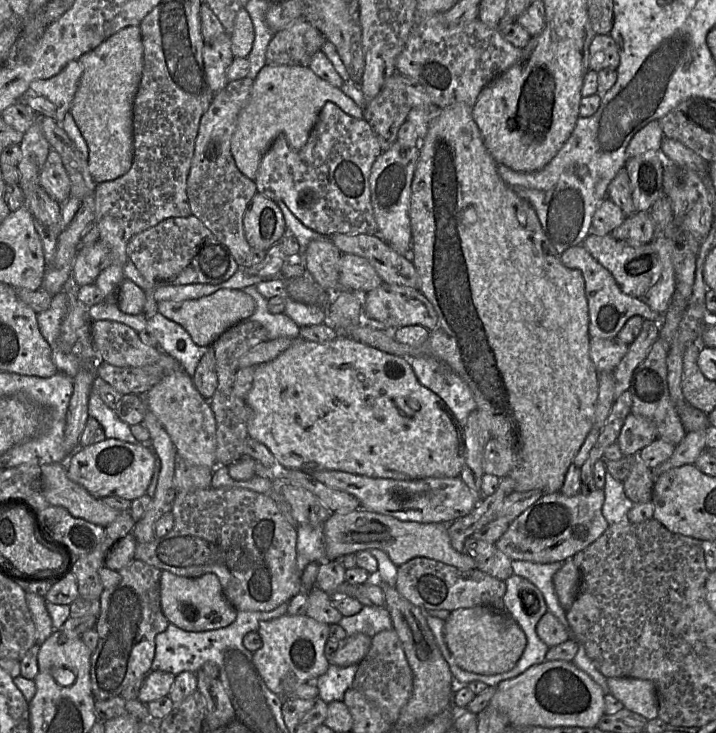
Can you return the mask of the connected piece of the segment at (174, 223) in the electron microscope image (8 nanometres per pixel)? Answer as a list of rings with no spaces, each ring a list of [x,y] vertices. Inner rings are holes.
[[[195,216],[169,218],[135,236],[127,244],[127,256],[147,282],[145,318],[158,313],[154,291],[168,285],[212,284],[229,280],[240,268],[228,248]]]

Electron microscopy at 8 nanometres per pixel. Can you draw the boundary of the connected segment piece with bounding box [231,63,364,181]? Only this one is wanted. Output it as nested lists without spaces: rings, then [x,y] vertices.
[[[266,63],[254,80],[249,102],[239,114],[237,126],[231,139],[231,154],[239,171],[250,180],[255,181],[262,157],[279,137],[285,137],[293,150],[298,151],[302,149],[317,122],[321,109],[327,102],[334,103],[343,112],[356,119],[364,118],[364,108],[358,106],[340,88],[321,79],[308,67],[271,65]]]

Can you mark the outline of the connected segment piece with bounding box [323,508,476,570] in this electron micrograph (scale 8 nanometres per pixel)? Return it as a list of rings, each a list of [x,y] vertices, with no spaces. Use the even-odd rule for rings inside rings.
[[[362,508],[352,511],[334,512],[323,525],[325,561],[355,554],[367,549],[384,551],[399,567],[415,557],[426,557],[461,570],[476,568],[474,559],[465,552],[456,551],[447,533],[447,524],[401,521],[392,516],[368,511]]]

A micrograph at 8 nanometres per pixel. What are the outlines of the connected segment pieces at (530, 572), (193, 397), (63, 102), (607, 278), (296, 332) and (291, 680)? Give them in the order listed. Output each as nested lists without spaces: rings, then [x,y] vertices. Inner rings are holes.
[[[512,560],[513,574],[521,576],[533,583],[543,594],[549,612],[551,612],[568,632],[569,639],[575,639],[567,620],[566,612],[559,603],[553,584],[554,574],[562,567],[564,561],[553,563],[535,563]]]
[[[177,371],[143,394],[147,408],[154,413],[169,434],[177,454],[193,465],[211,470],[216,464],[216,421],[209,401],[195,388],[191,376]]]
[[[77,60],[70,61],[57,75],[35,80],[30,84],[30,94],[48,98],[56,107],[56,122],[62,126],[76,93],[83,69]]]
[[[582,244],[565,249],[560,253],[560,258],[566,267],[578,269],[583,275],[588,302],[590,337],[616,337],[627,320],[635,315],[661,322],[663,315],[652,310],[641,298],[625,294],[609,270],[602,266]]]
[[[255,285],[245,287],[242,290],[251,296],[256,304],[255,312],[248,320],[261,324],[267,331],[268,340],[281,337],[293,340],[300,338],[300,327],[284,313],[270,313],[267,307],[268,300],[257,291]]]
[[[286,613],[272,620],[259,622],[257,632],[260,635],[262,646],[253,652],[253,662],[265,684],[273,693],[278,696],[286,696],[300,685],[315,681],[326,672],[329,661],[324,655],[324,647],[329,638],[329,628],[329,624],[318,622],[305,614],[290,615]]]

